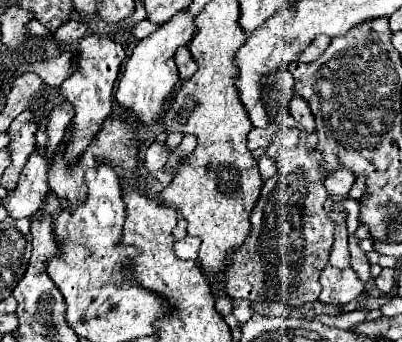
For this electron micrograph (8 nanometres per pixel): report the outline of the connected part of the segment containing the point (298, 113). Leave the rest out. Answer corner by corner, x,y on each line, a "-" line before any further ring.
294,97
294,99
290,101
290,113
292,113
292,117
296,119
298,127
300,127
300,129
304,129
308,135
316,131
312,111
310,111
308,103
306,103
302,97

